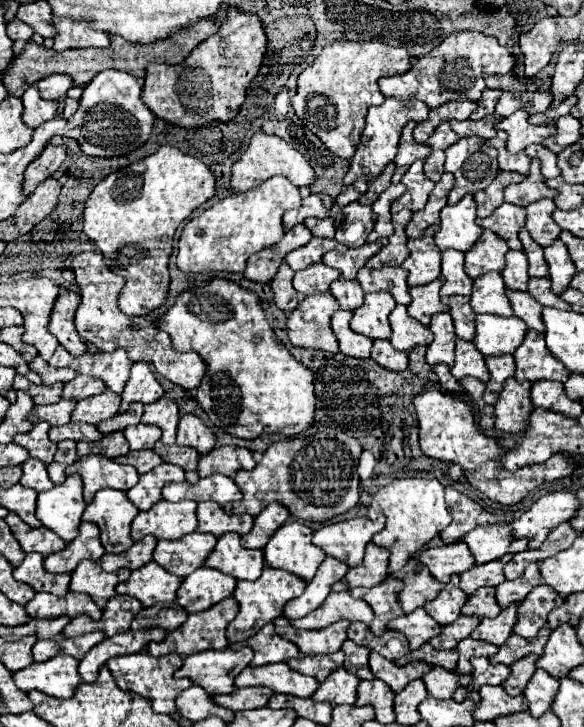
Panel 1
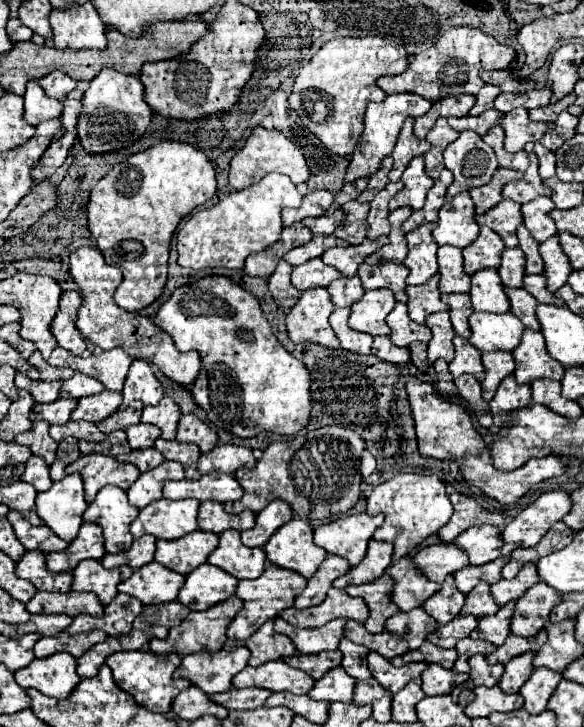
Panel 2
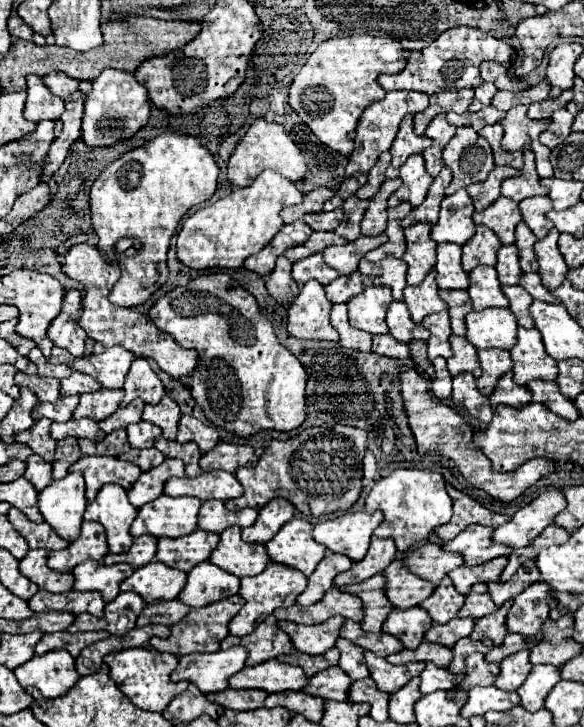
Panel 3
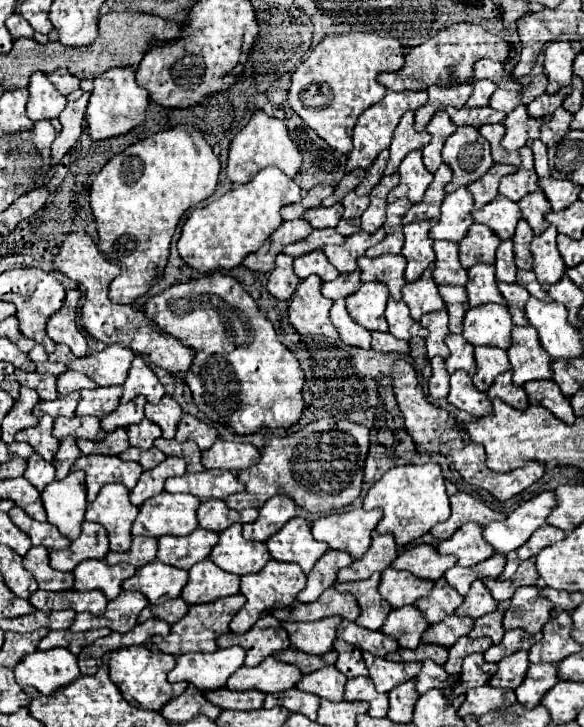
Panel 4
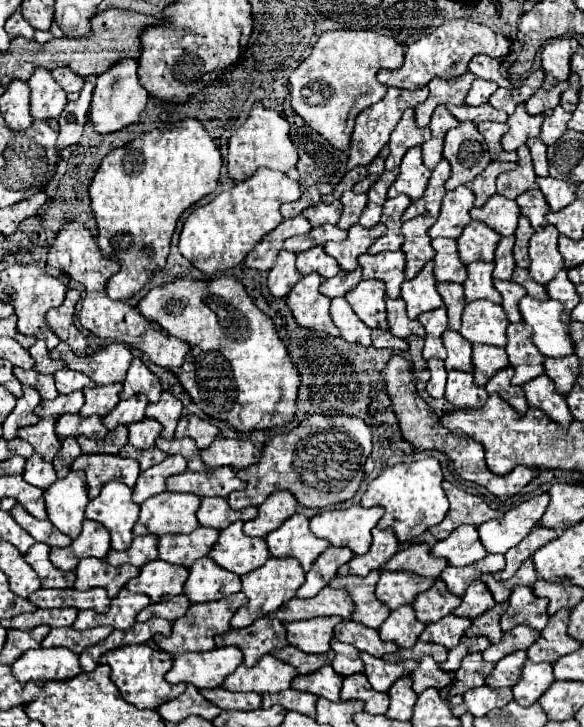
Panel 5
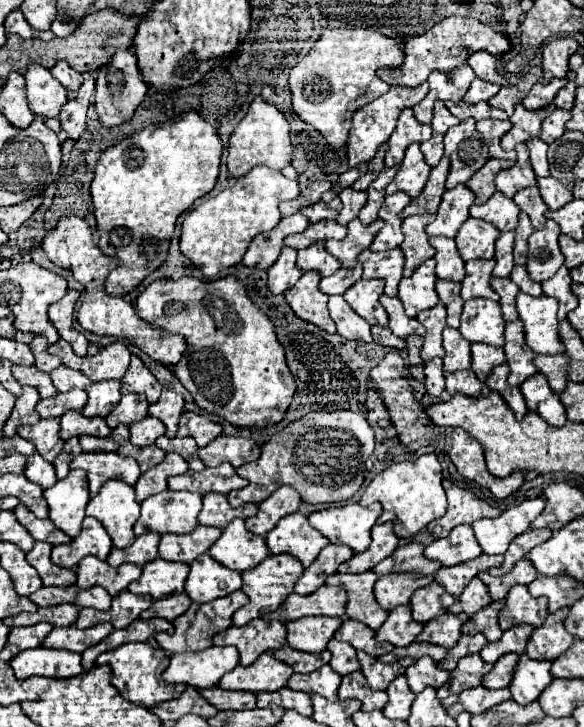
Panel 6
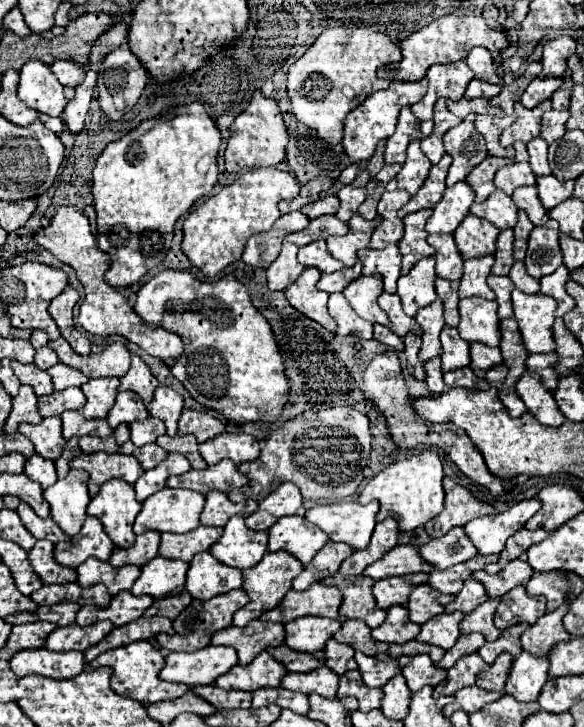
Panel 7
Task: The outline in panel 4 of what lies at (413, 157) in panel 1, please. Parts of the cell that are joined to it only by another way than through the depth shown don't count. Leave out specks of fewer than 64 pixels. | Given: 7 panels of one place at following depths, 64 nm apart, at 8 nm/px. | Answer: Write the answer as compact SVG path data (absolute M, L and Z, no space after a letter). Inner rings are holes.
M406 112L394 132L392 144L390 144L390 160L386 166L386 174L394 174L400 166L400 162L408 156L412 150L422 150L430 142L430 134L416 132L414 130L414 112Z

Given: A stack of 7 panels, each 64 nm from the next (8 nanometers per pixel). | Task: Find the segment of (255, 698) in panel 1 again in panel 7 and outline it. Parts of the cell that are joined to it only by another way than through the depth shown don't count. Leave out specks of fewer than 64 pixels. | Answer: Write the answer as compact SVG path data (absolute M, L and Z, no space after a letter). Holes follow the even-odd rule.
M214 684L212 686L196 686L192 690L218 710L250 708L250 702L252 702L252 692L244 692L244 690L220 690Z

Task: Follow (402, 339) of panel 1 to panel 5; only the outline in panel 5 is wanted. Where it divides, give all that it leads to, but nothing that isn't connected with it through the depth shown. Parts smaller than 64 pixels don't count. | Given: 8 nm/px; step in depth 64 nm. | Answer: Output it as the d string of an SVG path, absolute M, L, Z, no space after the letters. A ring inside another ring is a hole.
M386 298L386 312L388 312L388 326L394 336L408 338L408 336L424 336L426 334L418 320L410 320L406 316L406 304L402 298L398 298L398 300Z

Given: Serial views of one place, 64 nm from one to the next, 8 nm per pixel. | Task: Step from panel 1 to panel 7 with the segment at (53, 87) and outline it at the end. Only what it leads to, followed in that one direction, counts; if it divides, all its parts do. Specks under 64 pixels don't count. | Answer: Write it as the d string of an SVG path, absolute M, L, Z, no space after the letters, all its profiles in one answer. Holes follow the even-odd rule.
M54 62L50 66L50 70L56 74L56 78L58 78L58 82L62 86L70 86L70 88L82 84L84 82L84 74L86 74L84 68L80 68L74 62Z

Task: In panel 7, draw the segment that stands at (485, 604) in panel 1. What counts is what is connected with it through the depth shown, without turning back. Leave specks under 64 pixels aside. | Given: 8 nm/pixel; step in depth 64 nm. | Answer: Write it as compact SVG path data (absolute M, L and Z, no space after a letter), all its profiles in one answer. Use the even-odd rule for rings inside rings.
M470 578L470 580L464 582L464 588L462 588L462 592L456 596L456 600L446 606L446 612L452 614L452 612L460 610L460 612L468 614L468 612L476 610L480 604L484 604L486 600L488 600L488 594L486 594L484 586L482 586L478 580Z

